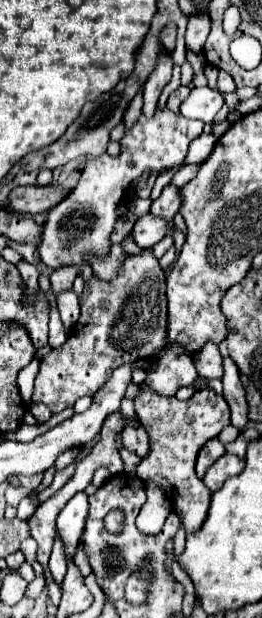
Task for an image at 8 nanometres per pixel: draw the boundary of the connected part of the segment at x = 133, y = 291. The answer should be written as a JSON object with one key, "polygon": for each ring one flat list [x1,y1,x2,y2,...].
{"polygon":[[149,248,139,256,129,254,113,282,107,284,93,276,79,302,79,322,61,348,55,348,41,358,35,378,33,402,43,402,53,414,73,406,83,396,93,396,123,362,131,364,145,356,159,356,167,344,165,272,159,268,159,262]]}

